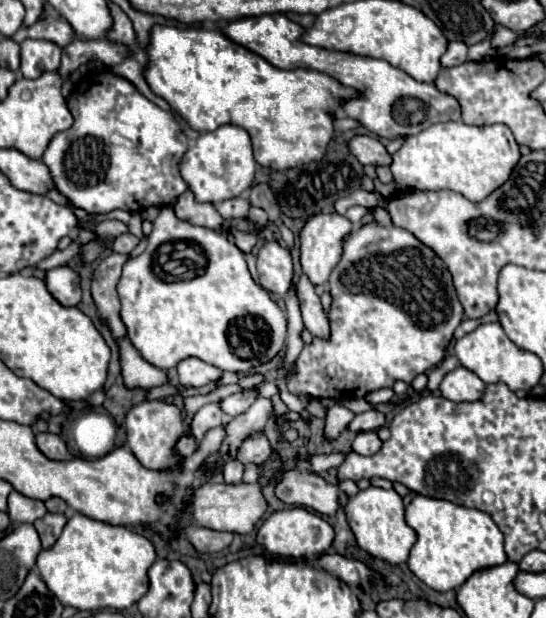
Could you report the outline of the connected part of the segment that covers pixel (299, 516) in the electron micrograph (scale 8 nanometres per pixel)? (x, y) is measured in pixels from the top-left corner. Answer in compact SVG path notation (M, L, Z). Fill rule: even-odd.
M290 508L290 510L274 512L272 516L268 516L264 520L264 524L258 528L258 534L256 534L256 544L262 550L266 550L274 556L282 556L282 558L318 556L330 548L332 540L334 540L332 526L326 520L322 520L320 516L308 512L306 508Z

